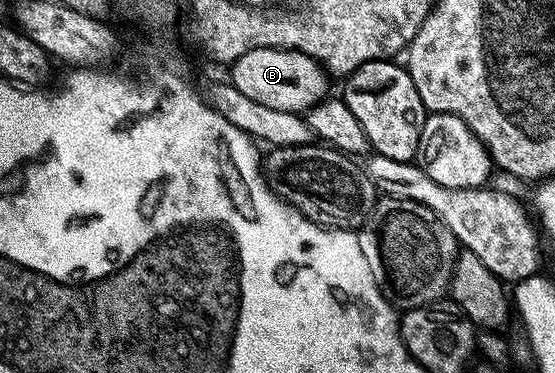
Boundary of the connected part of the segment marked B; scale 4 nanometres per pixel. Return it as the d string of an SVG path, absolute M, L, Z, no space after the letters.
M260 48L247 50L243 58L234 60L231 65L231 83L239 90L239 94L247 94L254 102L263 106L271 106L271 110L287 110L304 114L326 99L331 83L320 62L312 60L307 54L288 52L282 48Z

